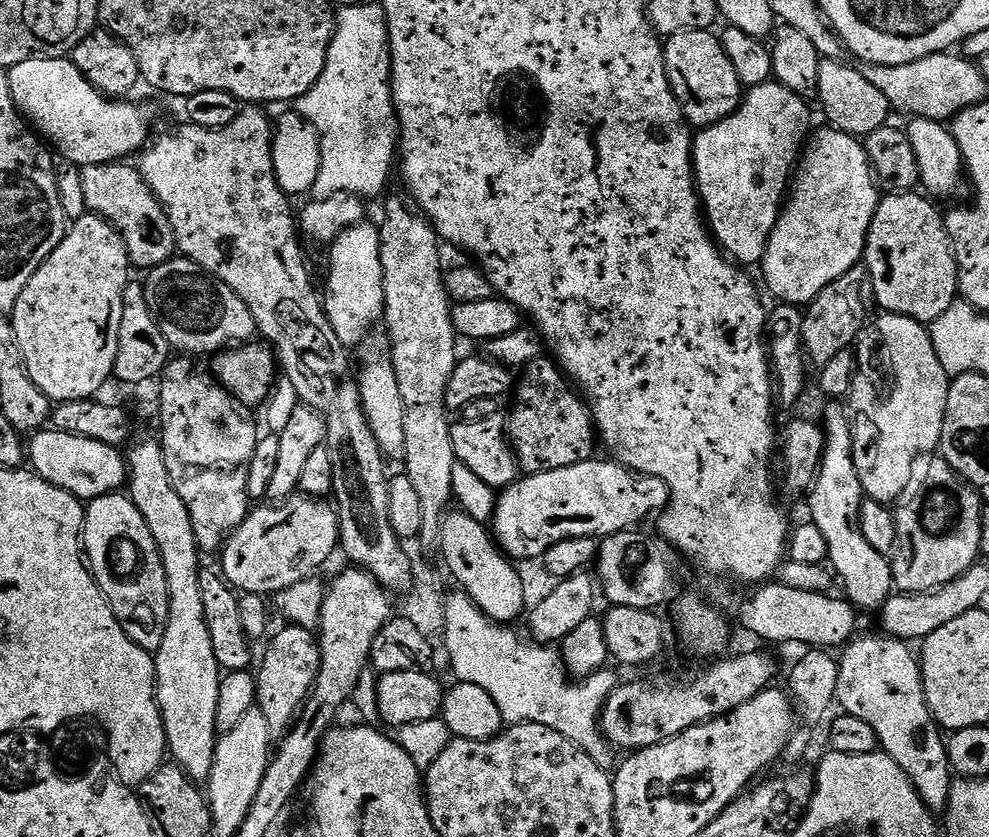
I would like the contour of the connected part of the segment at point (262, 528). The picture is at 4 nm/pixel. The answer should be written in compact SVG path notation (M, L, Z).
M297 494L283 502L272 502L267 506L269 508L253 507L242 526L228 537L228 543L222 549L224 579L241 593L265 598L271 597L271 592L284 593L296 583L315 577L316 571L331 558L332 551L337 551L340 538L340 518L336 515L335 507L323 499Z

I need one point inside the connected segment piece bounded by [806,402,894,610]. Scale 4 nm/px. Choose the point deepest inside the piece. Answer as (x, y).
(835, 500)

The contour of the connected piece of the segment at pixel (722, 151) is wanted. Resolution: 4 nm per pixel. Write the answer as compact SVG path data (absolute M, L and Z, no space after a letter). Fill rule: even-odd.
M778 83L760 84L743 93L740 107L722 122L703 129L692 146L692 170L706 223L719 247L737 265L759 265L766 254L770 234L780 217L794 169L806 147L812 128L809 101Z

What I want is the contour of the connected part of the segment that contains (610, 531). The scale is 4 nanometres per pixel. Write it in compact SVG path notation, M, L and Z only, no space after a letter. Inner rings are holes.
M593 458L586 462L578 462L574 466L566 466L562 470L550 470L549 472L533 472L525 475L523 478L517 479L515 484L509 484L507 488L503 489L496 497L496 510L492 514L490 521L491 531L494 533L494 539L502 549L505 556L516 560L536 560L539 561L546 554L546 550L550 550L550 546L554 546L557 542L566 542L566 538L586 538L587 536L594 536L603 538L612 536L615 532L629 531L639 520L644 520L648 516L648 511L652 508L652 496L648 492L644 492L644 488L640 484L636 484L637 477L629 472L622 464L617 464L611 459Z

